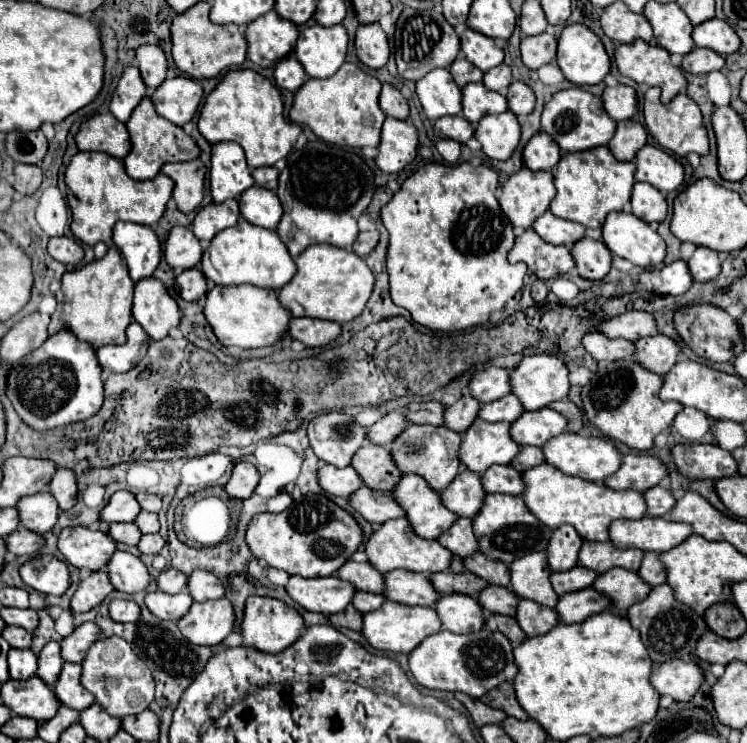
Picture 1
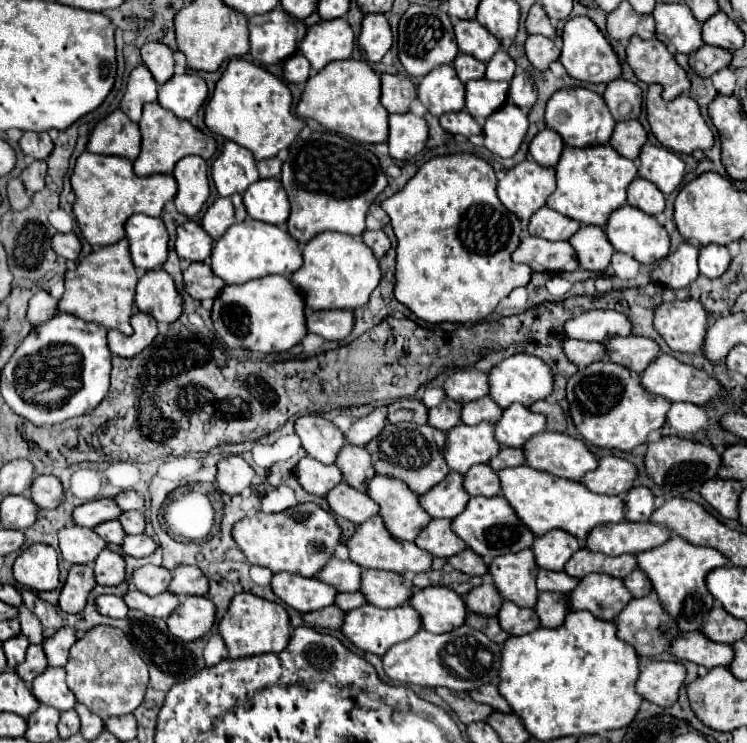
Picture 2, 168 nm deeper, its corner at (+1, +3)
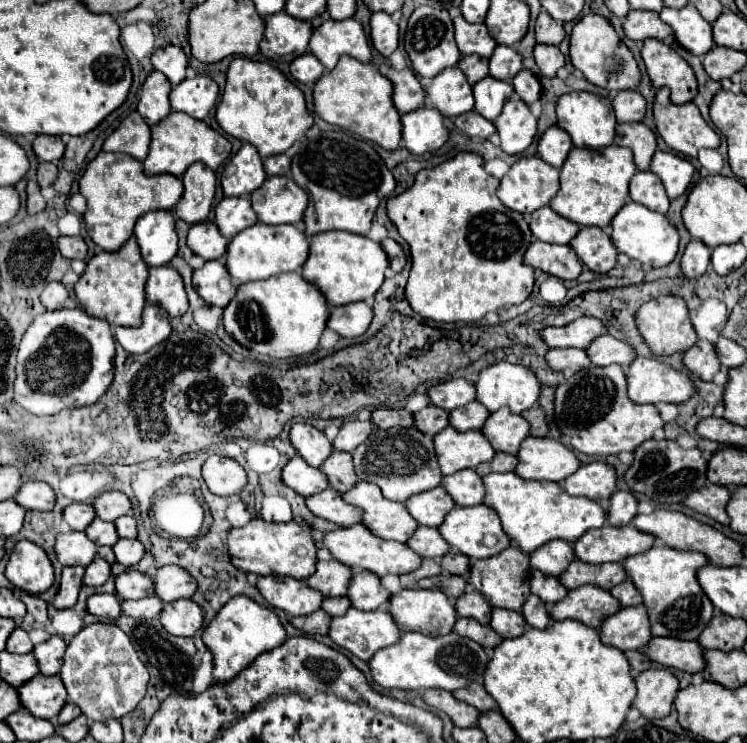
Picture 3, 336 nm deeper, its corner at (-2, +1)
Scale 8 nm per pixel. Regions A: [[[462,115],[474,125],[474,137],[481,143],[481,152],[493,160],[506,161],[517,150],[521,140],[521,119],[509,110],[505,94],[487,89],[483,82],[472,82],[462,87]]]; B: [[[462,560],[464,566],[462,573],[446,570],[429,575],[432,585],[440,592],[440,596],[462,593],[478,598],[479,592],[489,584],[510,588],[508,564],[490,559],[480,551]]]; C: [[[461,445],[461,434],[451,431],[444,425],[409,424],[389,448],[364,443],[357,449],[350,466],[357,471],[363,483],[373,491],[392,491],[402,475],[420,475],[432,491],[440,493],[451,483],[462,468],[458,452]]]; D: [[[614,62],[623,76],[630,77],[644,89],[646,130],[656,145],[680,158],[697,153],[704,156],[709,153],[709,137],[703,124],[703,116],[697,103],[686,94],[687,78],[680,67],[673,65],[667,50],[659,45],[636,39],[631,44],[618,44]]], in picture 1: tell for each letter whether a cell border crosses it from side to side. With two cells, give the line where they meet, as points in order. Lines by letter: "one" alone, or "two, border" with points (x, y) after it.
A: two, border (508, 110), (486, 114), (475, 127)
B: two, border (464, 570), (468, 570), (490, 583)
C: two, border (388, 448), (387, 450), (392, 462), (398, 468), (401, 475)
D: two, border (645, 88), (654, 85), (659, 90), (663, 103), (668, 102), (676, 94), (685, 92)

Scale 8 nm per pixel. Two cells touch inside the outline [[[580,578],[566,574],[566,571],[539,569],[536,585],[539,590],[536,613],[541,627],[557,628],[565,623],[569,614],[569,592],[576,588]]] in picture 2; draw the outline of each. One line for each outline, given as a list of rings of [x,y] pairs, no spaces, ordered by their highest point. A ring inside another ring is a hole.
[[[539,569],[536,579],[536,585],[539,591],[560,592],[563,594],[572,592],[579,582],[580,578],[570,576],[566,574],[566,571],[551,571],[545,569]]]
[[[539,591],[535,609],[540,618],[541,627],[557,628],[565,623],[566,616],[571,611],[569,594]]]

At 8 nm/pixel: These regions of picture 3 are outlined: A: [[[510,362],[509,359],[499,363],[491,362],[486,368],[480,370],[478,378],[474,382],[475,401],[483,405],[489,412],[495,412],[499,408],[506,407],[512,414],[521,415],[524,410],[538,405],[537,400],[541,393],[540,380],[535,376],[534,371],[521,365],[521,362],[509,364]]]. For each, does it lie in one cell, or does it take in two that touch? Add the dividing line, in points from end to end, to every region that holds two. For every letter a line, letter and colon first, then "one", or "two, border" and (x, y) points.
A: one

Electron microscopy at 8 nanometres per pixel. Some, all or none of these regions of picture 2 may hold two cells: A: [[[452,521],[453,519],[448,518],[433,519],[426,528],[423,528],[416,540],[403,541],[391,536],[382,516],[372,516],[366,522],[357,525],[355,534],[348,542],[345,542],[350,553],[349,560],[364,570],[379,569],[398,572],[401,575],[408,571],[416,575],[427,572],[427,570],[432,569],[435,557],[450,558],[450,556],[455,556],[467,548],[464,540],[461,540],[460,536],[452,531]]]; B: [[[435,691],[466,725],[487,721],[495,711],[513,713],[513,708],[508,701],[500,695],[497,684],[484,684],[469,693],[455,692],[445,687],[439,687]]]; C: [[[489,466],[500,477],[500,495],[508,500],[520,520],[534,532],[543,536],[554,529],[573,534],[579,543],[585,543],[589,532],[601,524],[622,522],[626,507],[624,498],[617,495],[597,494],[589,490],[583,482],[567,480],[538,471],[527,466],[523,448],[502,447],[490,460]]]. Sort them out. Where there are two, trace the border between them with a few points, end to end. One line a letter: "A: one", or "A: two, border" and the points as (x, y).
A: two, border (412, 541), (424, 549), (435, 556)
B: two, border (469, 693), (473, 699), (487, 703), (494, 711)
C: two, border (525, 464), (503, 467), (497, 473)

